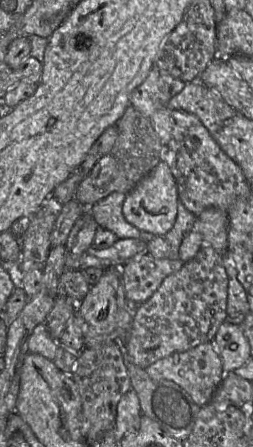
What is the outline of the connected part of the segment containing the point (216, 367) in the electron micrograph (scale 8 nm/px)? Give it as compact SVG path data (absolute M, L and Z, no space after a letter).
M202 343L185 352L178 352L157 360L147 368L146 373L153 380L169 380L180 386L200 407L208 404L220 385L224 371L220 356L212 343Z

